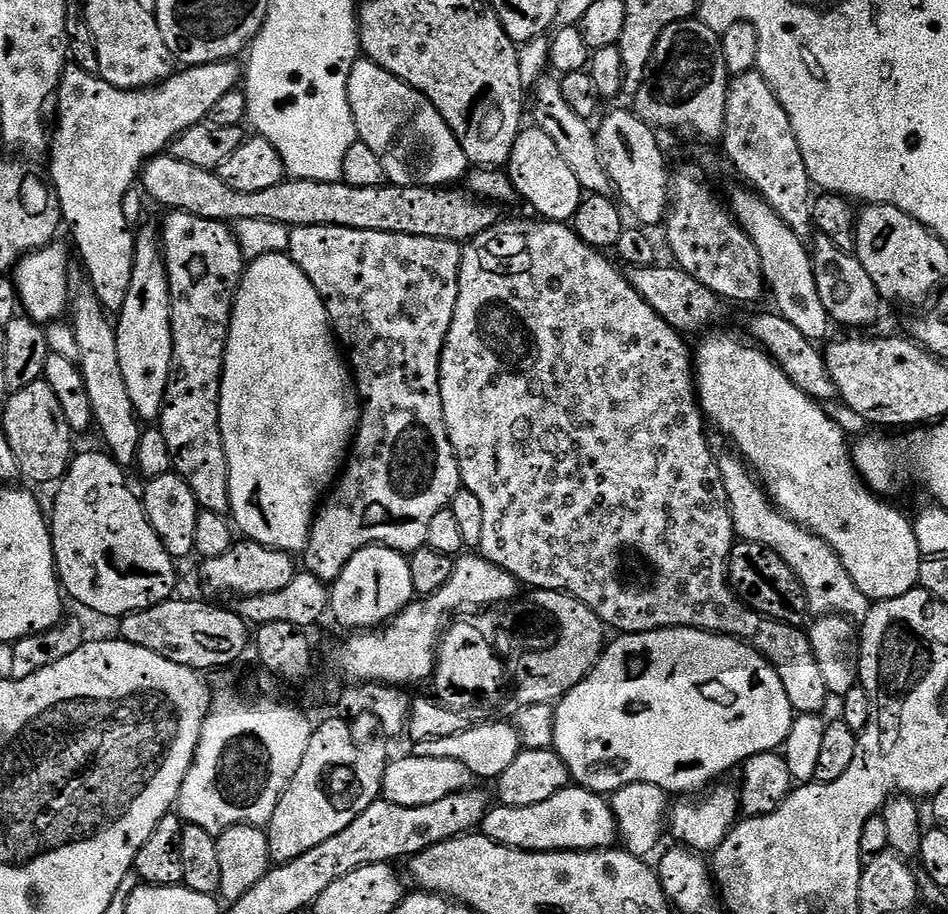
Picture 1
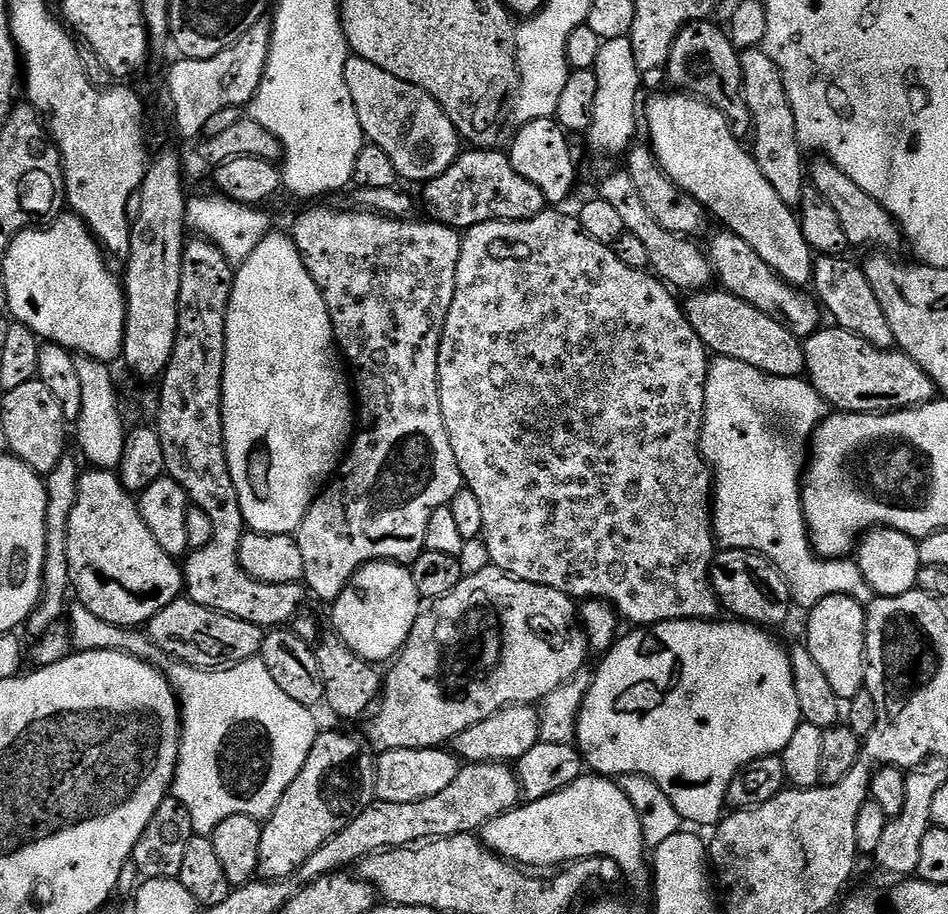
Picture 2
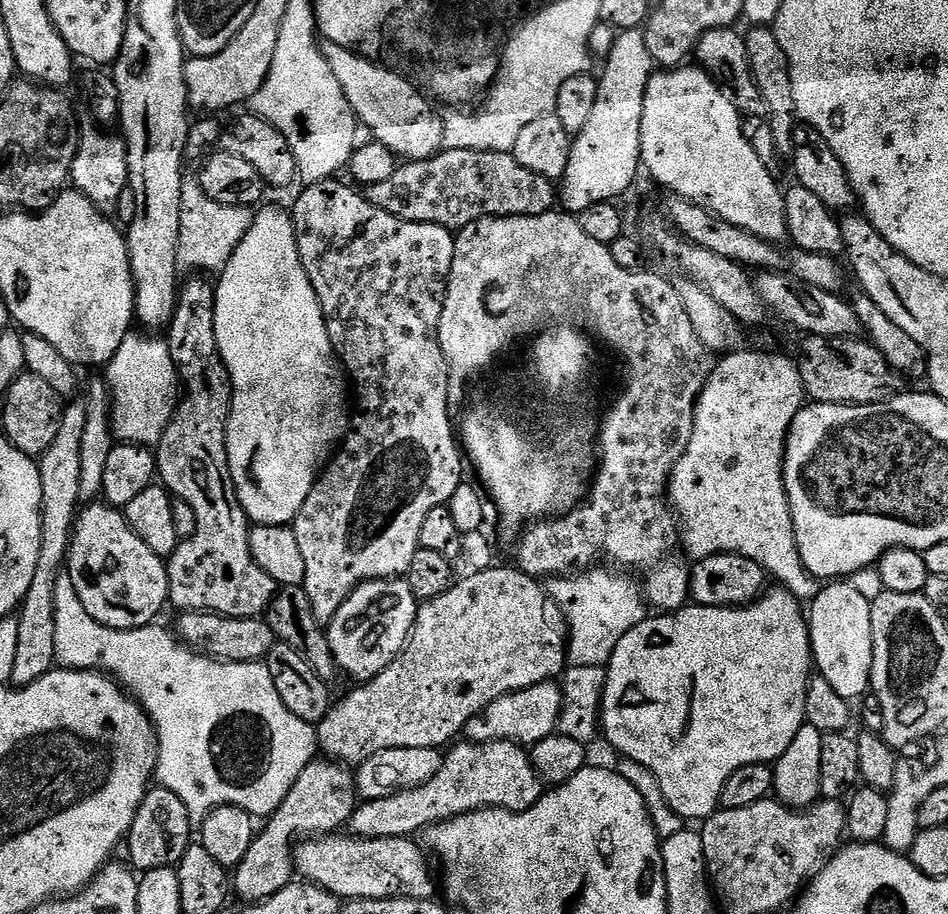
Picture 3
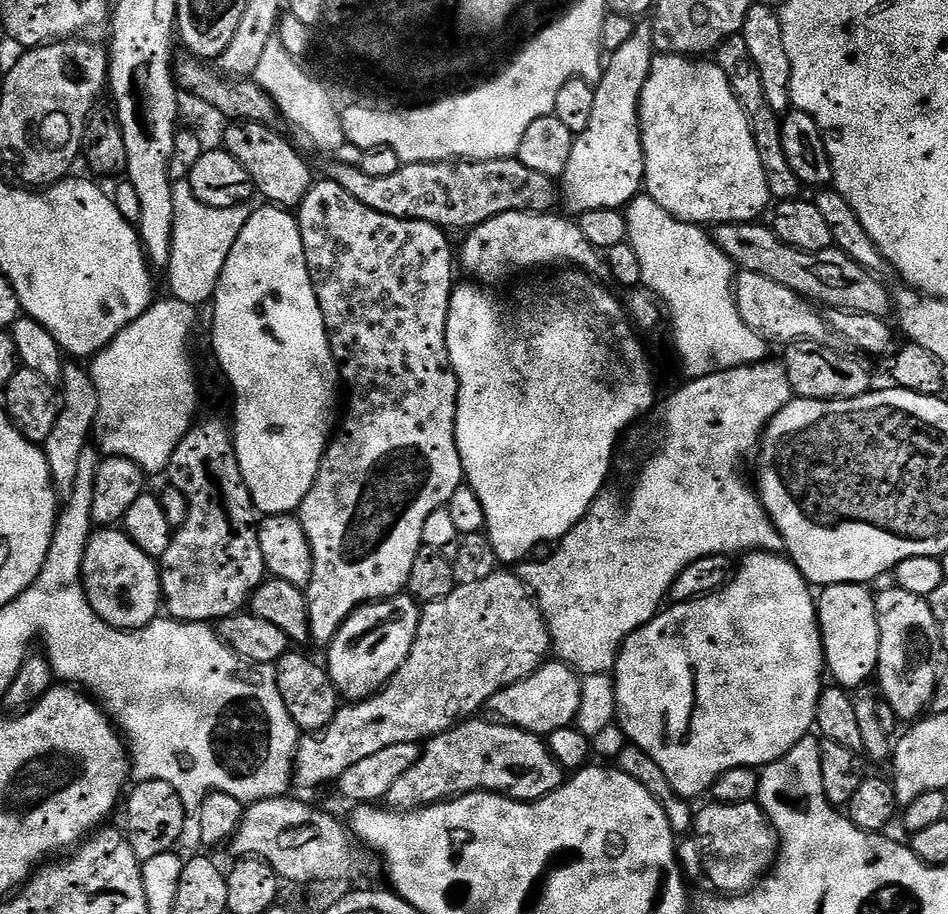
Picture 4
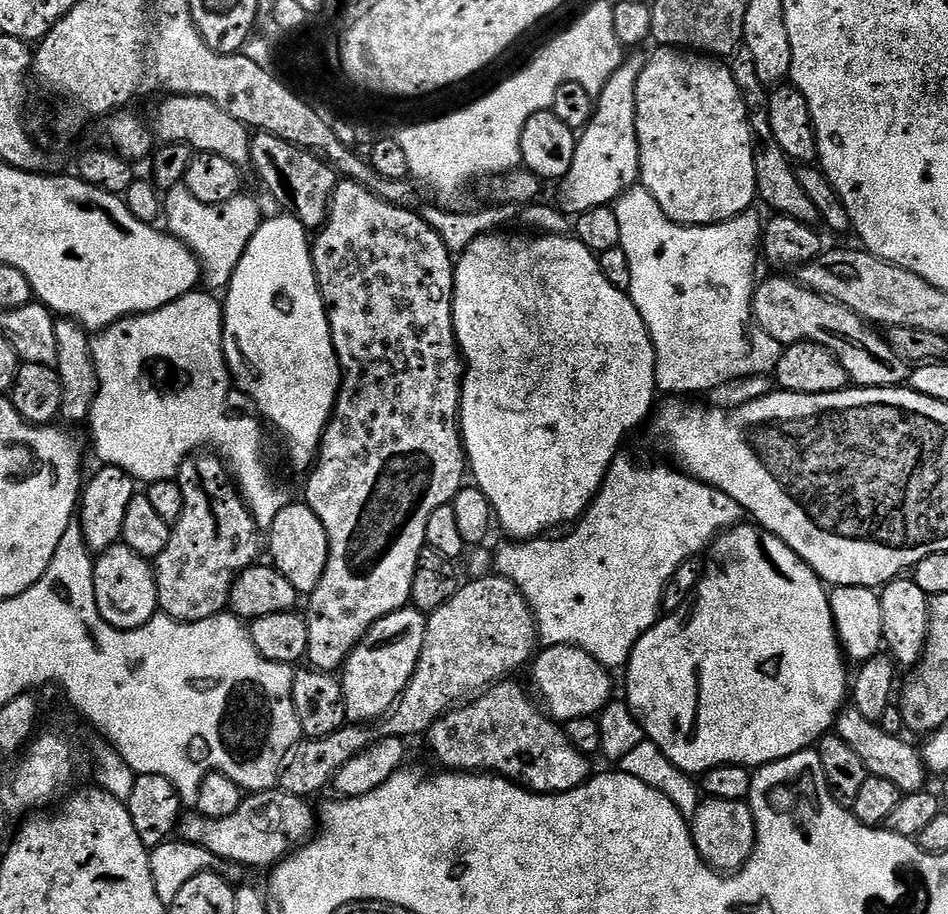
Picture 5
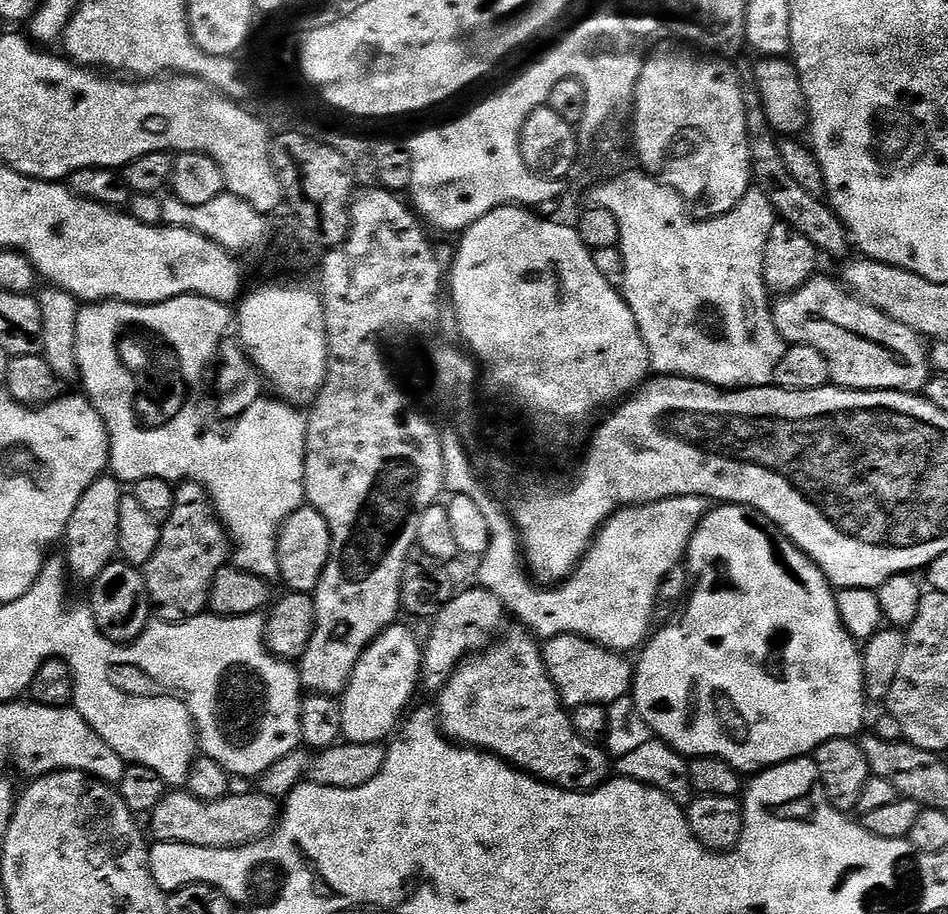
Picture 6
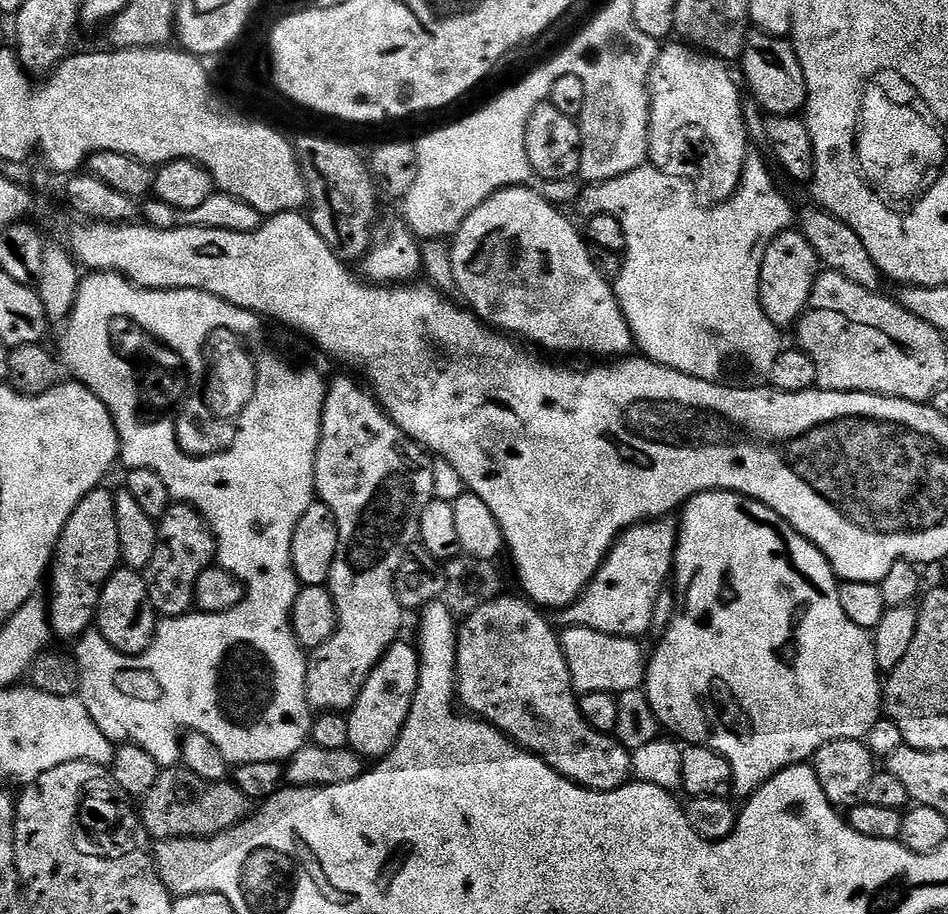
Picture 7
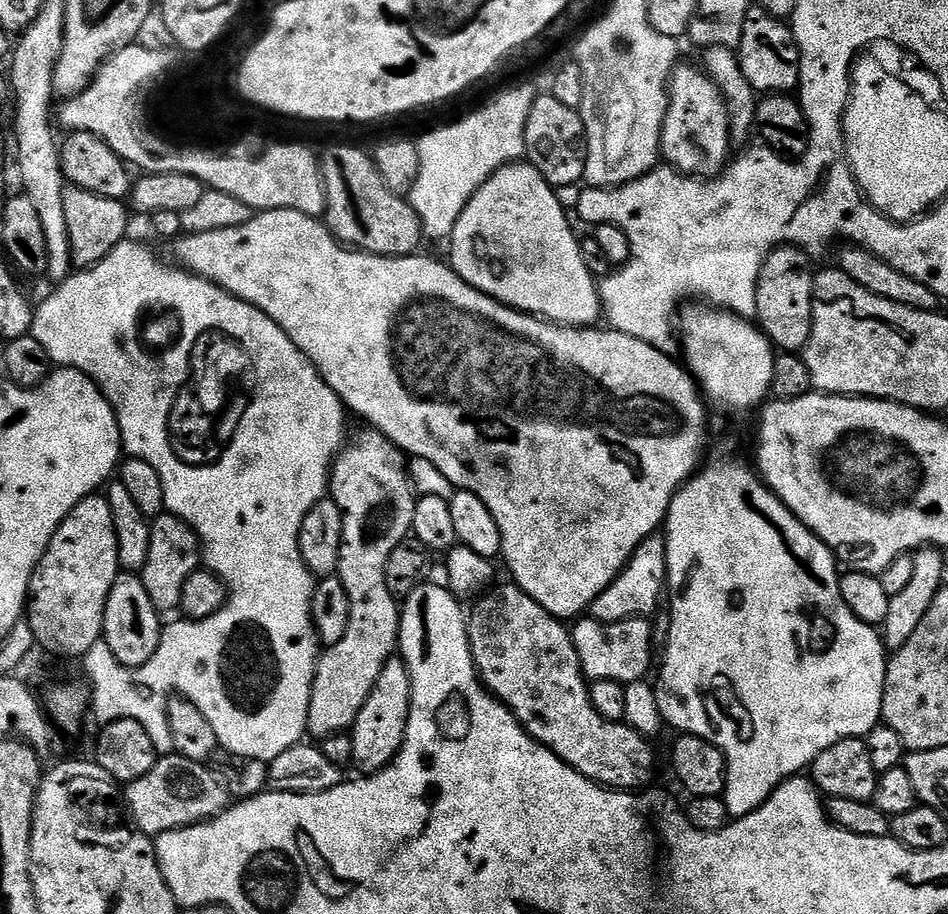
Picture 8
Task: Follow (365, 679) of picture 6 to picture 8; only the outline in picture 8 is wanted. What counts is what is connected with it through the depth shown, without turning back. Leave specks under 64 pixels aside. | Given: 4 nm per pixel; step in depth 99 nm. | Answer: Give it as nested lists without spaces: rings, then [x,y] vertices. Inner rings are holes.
[[[393,658],[382,666],[382,674],[378,674],[378,682],[374,682],[374,690],[370,698],[366,698],[366,706],[362,706],[362,714],[352,724],[350,735],[354,742],[354,758],[352,764],[361,768],[361,773],[380,772],[398,753],[406,738],[406,726],[410,718],[410,702],[412,701],[412,683],[408,667],[403,659]]]

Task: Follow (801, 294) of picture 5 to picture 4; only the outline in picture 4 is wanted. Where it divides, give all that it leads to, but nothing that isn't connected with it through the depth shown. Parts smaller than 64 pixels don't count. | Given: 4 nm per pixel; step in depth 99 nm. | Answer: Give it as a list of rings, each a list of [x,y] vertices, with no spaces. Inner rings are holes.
[[[741,271],[734,280],[736,305],[738,314],[750,330],[763,336],[769,342],[777,340],[780,346],[793,344],[795,340],[813,340],[819,344],[825,343],[830,336],[830,325],[823,315],[815,312],[817,309],[805,297],[794,290],[786,290],[771,278],[762,278],[762,274]]]

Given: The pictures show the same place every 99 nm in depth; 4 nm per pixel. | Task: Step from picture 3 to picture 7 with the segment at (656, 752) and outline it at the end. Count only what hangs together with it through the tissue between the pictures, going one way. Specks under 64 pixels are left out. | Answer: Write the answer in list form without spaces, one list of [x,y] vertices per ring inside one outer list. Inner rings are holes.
[[[703,492],[683,505],[683,512],[684,517],[678,520],[674,584],[676,580],[675,591],[684,592],[684,600],[682,596],[666,634],[655,645],[656,653],[653,656],[651,653],[647,661],[643,690],[648,695],[649,704],[661,729],[669,728],[673,737],[681,741],[688,740],[684,742],[689,745],[701,744],[703,748],[722,754],[722,758],[726,758],[732,767],[735,795],[747,798],[784,768],[811,761],[813,754],[826,746],[826,742],[842,738],[863,740],[868,735],[870,726],[874,726],[874,722],[882,716],[882,676],[876,667],[869,629],[854,626],[854,622],[846,618],[846,610],[842,610],[840,584],[830,562],[822,550],[815,548],[805,536],[794,531],[791,524],[787,524],[773,508],[760,500],[751,500],[740,492]]]

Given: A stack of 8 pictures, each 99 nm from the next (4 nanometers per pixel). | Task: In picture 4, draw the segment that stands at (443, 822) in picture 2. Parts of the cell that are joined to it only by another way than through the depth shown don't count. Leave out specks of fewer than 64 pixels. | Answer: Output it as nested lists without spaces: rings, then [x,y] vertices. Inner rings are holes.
[[[469,718],[427,741],[418,762],[414,762],[414,766],[410,766],[406,774],[401,774],[394,786],[390,786],[386,797],[387,807],[393,810],[425,808],[427,804],[438,804],[442,800],[465,796],[467,792],[496,792],[512,800],[541,800],[564,785],[566,770],[556,761],[554,754],[550,754],[545,737],[492,718],[480,719]]]

